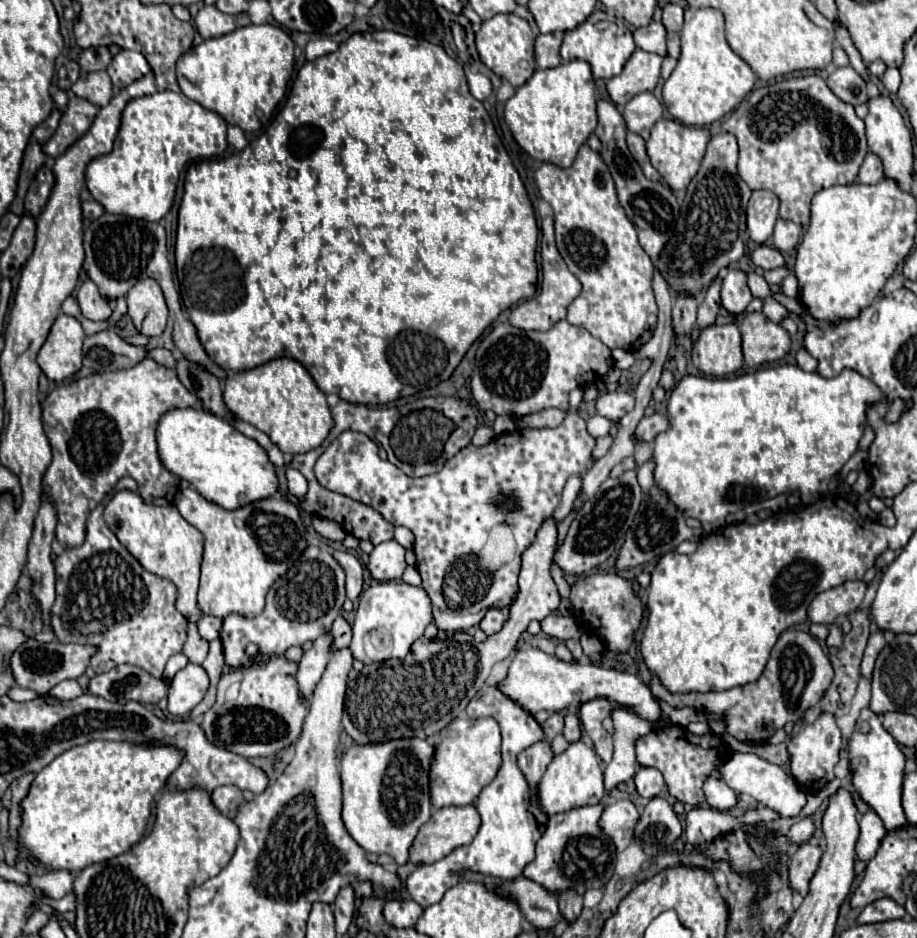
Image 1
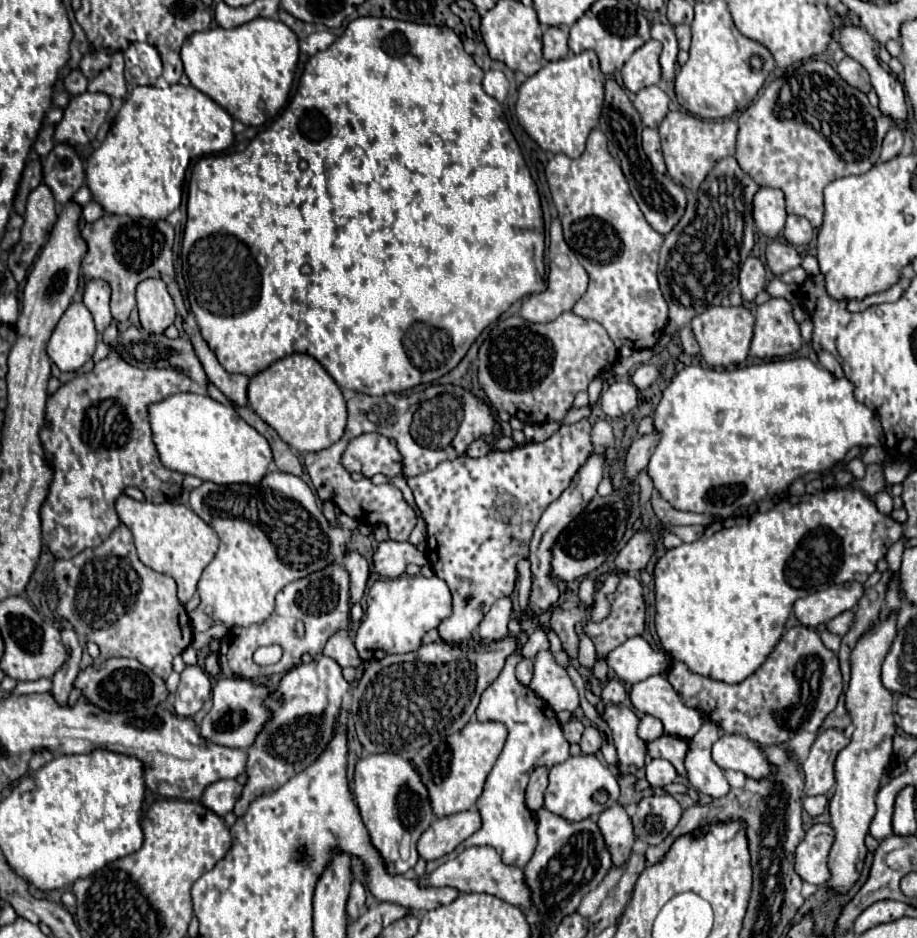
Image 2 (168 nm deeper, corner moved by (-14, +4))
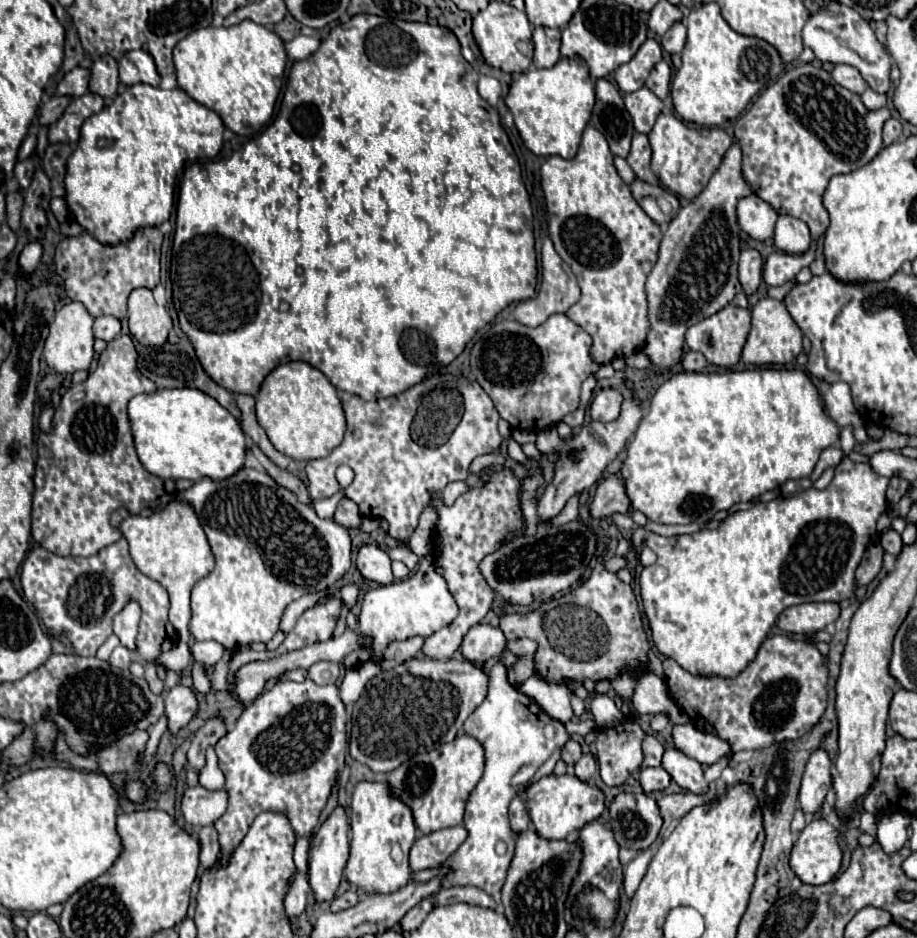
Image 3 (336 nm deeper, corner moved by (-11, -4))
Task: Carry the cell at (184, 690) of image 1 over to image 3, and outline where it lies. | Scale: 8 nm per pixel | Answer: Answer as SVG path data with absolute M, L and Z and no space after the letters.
M176 685L174 689L170 689L170 693L164 697L164 715L168 719L168 729L170 733L180 733L188 721L196 715L198 709L198 701L192 689L184 687L184 685Z

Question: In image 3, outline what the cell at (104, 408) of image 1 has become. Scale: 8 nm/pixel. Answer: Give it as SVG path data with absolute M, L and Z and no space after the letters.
M118 335L106 345L98 357L98 367L82 383L84 397L72 401L72 397L62 397L60 407L56 409L56 429L52 421L50 433L40 433L38 437L38 457L34 474L34 505L32 505L32 539L44 549L56 555L78 555L90 557L118 541L116 529L110 525L110 515L118 507L126 507L130 515L138 515L142 509L154 509L164 495L164 481L148 473L134 451L132 431L128 429L126 405L128 397L136 393L150 393L156 389L152 381L142 381L140 375L134 375L134 343L130 335Z

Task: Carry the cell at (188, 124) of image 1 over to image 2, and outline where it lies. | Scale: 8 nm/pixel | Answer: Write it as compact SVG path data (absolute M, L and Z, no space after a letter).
M181 83L167 89L135 87L131 97L125 99L123 107L119 109L115 123L107 131L103 143L85 161L87 185L93 193L93 199L107 213L165 219L181 205L185 171L191 160L199 160L202 155L211 153L219 154L233 143L233 139L233 119L229 113L199 89L191 85L185 87Z

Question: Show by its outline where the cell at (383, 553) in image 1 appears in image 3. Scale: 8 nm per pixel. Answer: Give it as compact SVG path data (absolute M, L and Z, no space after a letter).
M372 543L362 545L356 555L356 567L360 575L368 581L374 581L380 585L388 585L394 581L392 569L390 569L390 557L378 545L372 545Z

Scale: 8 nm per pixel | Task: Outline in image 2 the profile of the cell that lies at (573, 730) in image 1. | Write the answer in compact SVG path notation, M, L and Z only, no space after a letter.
M595 725L585 727L579 745L581 745L581 751L583 751L583 753L601 755L601 753L599 753L599 747L601 747L601 735L599 735L599 729L597 729Z

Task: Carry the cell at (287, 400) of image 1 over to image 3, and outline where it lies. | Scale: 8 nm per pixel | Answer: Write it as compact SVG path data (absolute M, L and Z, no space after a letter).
M304 361L278 365L262 383L256 395L256 415L272 445L294 461L320 459L332 453L346 431L342 403L334 385L316 367Z

